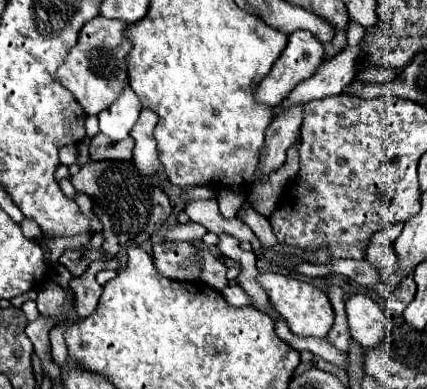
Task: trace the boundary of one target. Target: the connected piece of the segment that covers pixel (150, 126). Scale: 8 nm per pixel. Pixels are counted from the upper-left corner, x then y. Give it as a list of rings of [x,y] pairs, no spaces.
[[[143,109],[135,127],[131,129],[131,137],[135,139],[133,161],[137,161],[137,169],[141,169],[147,175],[155,175],[163,169],[157,157],[157,143],[153,137],[155,125],[157,125],[157,113],[153,113],[151,109]]]

